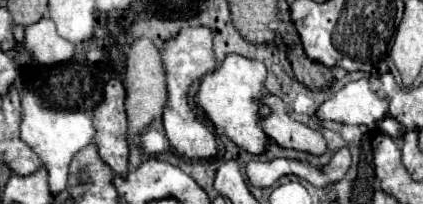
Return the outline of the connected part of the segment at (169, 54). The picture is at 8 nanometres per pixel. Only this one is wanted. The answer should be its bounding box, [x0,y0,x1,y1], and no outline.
[161,27,217,159]

